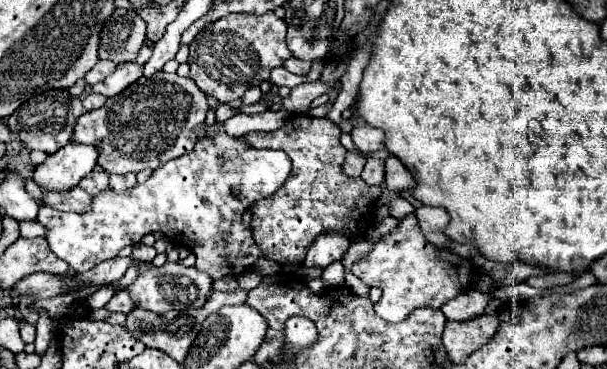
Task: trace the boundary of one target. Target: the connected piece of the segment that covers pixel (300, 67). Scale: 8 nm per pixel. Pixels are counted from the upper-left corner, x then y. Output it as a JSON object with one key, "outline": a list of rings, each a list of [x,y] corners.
{"outline":[[[289,57],[287,61],[285,61],[285,69],[287,71],[291,71],[291,73],[295,73],[295,75],[307,75],[307,71],[311,69],[311,65],[313,63],[307,63],[307,61],[301,61],[301,59],[295,59],[295,57]]]}

